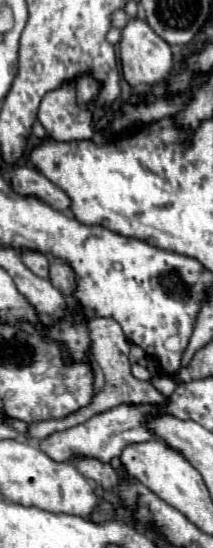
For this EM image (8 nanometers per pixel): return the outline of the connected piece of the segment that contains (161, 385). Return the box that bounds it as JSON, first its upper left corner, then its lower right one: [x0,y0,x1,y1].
[151,376,175,394]

